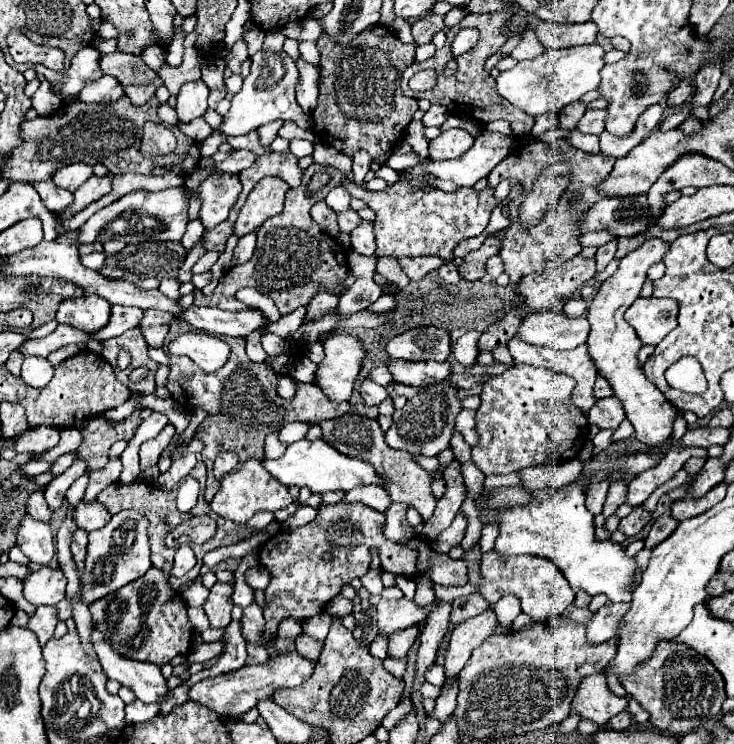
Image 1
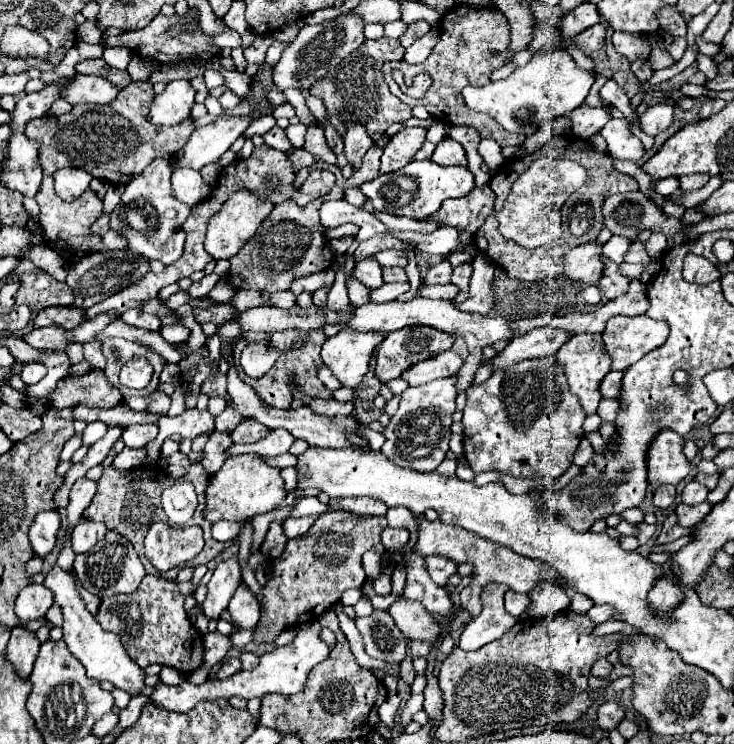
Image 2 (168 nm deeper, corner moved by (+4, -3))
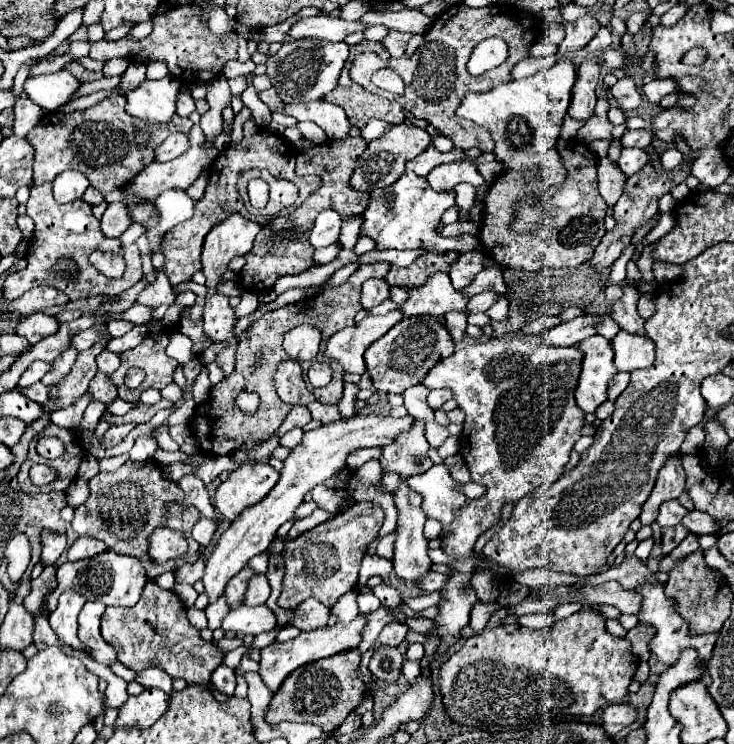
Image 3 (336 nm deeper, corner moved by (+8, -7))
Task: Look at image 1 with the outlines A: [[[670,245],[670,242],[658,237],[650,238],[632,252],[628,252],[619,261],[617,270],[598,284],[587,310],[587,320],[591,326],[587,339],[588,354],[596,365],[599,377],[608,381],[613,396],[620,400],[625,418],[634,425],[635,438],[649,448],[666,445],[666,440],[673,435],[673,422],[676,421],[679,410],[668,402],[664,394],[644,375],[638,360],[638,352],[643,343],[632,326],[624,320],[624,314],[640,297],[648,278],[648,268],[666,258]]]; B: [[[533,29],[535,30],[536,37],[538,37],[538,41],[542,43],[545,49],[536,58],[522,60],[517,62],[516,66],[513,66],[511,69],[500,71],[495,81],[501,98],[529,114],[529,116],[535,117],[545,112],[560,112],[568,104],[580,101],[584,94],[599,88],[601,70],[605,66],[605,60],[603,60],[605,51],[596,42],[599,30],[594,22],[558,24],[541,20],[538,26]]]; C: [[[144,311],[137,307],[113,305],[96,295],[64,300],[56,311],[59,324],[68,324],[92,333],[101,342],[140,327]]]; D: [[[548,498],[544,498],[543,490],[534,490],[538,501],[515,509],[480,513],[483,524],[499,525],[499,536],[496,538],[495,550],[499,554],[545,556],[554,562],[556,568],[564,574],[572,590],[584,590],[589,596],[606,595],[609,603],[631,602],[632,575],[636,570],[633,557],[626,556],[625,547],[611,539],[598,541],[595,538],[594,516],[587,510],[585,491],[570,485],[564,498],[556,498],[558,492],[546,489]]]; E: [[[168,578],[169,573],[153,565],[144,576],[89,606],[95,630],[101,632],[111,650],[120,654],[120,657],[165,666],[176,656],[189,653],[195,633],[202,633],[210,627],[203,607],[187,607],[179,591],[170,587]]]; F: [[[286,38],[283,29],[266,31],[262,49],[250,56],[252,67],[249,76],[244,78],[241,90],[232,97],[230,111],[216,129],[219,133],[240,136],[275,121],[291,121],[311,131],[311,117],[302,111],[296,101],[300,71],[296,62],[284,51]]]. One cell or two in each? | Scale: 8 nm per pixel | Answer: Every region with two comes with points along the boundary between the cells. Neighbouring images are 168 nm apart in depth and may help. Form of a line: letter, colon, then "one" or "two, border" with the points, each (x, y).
A: one
B: two, border (595, 42), (570, 46), (545, 49)
C: two, border (113, 305), (111, 307), (110, 320), (102, 329), (92, 333)
D: one
E: two, border (187, 607), (187, 620), (195, 632)
F: one

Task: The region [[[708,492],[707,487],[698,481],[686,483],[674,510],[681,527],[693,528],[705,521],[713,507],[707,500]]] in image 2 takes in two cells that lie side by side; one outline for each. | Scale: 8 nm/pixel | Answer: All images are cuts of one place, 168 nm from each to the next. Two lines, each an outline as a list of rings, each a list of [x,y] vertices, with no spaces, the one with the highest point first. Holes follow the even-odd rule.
[[[695,480],[688,481],[678,502],[684,503],[684,505],[698,505],[703,501],[707,501],[708,492],[707,487],[702,483]]]
[[[708,500],[692,506],[678,502],[674,512],[681,527],[693,528],[693,526],[699,525],[700,522],[705,521],[705,517],[708,516],[712,507]]]

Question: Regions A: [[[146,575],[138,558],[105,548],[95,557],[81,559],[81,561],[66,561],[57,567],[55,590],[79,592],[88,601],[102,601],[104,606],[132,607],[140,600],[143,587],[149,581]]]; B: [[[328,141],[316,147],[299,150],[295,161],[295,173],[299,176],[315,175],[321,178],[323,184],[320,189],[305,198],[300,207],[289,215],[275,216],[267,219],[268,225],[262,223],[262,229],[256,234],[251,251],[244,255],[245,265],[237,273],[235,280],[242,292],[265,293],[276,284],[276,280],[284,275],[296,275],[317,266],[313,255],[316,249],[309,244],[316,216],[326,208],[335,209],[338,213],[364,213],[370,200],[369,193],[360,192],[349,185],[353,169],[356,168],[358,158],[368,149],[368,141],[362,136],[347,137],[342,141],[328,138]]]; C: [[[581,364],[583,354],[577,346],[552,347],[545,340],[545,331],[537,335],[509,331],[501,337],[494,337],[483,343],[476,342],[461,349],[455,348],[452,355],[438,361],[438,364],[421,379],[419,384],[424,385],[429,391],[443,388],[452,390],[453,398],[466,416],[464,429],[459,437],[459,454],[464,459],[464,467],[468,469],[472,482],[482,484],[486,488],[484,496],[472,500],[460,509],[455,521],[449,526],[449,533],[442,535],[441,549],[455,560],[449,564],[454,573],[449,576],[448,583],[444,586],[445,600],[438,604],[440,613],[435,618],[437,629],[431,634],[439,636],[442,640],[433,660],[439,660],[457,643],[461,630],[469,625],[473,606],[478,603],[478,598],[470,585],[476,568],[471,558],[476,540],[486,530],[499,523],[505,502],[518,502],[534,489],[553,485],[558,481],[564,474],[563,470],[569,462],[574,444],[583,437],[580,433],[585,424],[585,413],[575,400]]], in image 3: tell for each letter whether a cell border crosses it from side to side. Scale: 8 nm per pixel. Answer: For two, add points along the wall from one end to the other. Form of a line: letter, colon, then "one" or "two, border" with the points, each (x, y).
A: one
B: one
C: one

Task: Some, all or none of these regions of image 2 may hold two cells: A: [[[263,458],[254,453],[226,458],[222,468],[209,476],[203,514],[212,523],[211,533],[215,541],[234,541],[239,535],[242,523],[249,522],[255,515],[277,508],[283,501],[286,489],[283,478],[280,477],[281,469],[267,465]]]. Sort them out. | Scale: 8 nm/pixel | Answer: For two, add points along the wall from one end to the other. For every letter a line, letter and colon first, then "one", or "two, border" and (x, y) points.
A: two, border (241, 523), (236, 520), (222, 519), (212, 524)

